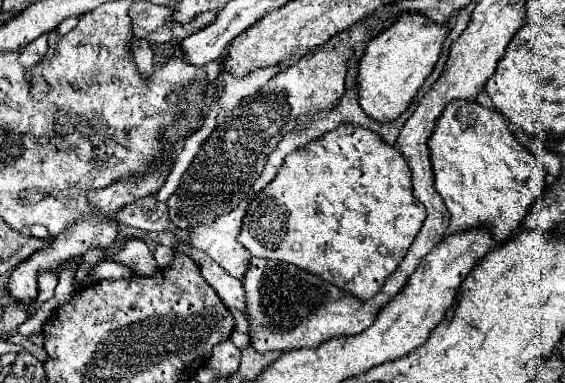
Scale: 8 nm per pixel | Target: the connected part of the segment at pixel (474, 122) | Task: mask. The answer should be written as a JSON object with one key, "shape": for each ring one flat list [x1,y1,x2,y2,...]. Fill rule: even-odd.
{"shape":[[451,101,429,141,435,189,443,197,451,223,447,233,487,227,497,243,505,243,523,223,531,203,543,193,547,171,507,129,507,119,479,103]]}

